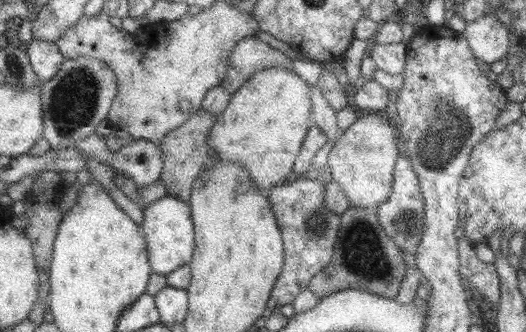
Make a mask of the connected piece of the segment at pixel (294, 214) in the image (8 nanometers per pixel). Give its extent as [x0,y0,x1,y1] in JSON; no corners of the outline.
[265,178,339,310]

